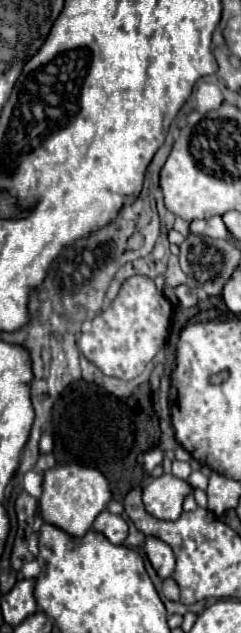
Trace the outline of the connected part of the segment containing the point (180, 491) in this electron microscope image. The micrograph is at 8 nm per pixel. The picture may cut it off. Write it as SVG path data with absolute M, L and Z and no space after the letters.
M160 475L142 491L146 513L160 521L176 521L182 513L182 501L190 491L192 487L186 481L176 479L174 475Z

